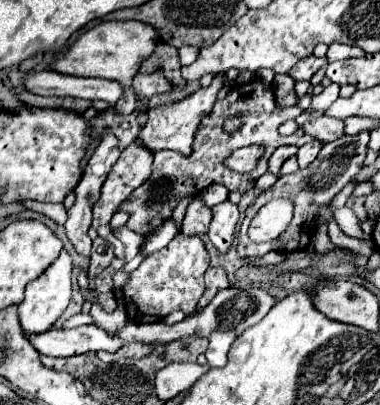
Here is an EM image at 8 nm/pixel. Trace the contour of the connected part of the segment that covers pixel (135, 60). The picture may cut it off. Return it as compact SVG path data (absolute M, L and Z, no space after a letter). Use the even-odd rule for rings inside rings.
M100 22L88 32L84 32L68 52L52 64L52 70L60 74L72 74L78 77L99 77L116 80L122 84L124 94L118 100L118 114L130 114L136 110L136 98L132 92L132 78L136 76L140 64L154 52L158 42L158 34L154 28L138 22Z

